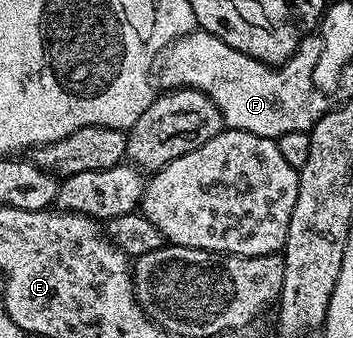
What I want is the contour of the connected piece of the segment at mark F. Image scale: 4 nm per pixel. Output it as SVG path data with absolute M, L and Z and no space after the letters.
M197 27L192 33L181 35L160 51L153 73L157 81L159 77L164 90L196 89L209 95L209 99L213 99L213 103L221 111L223 124L228 129L249 131L253 135L272 139L277 139L289 131L306 133L323 118L329 108L328 94L313 81L313 69L317 66L318 56L322 51L322 39L319 35L311 36L304 36L295 54L276 67L229 47L229 43L217 39L217 35L209 35L204 29Z

